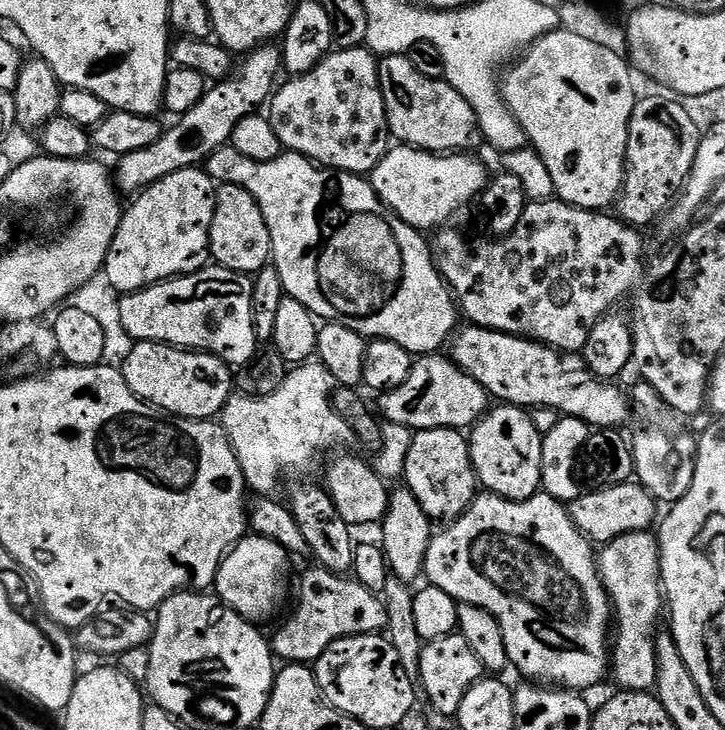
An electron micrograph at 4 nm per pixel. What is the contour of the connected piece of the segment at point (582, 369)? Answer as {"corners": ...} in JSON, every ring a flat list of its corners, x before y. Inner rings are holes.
{"corners":[[469,325,455,335,450,351,451,359,464,372,470,374,475,381,495,400,501,403,513,404,516,407,533,408,544,407,560,411,561,417,573,416,584,420,593,429,616,428,624,426,628,420,627,395,615,383,597,380,592,371,584,364,583,355,574,352,562,352,547,344,540,344,521,336,506,335,504,332,490,331,488,328]]}

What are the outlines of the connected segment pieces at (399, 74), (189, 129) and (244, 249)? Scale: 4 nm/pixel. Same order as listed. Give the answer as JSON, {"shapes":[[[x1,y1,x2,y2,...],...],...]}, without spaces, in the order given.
{"shapes":[[[405,54,380,60,380,85,386,102,389,133,395,139,397,136,401,145,441,154,471,149,468,147,472,139,478,136,474,110,470,110,470,102,466,102,466,98,462,98,447,80,426,78,426,74,421,74]],[[261,46,247,53,243,57,244,65,241,68,239,65,234,74,213,83,205,91,198,106,194,106,194,110,179,117,169,132,168,129,161,131,160,138,158,142,154,142,154,146,146,146,146,150,119,157,117,164,120,165,114,168,114,183,117,189,121,193,139,193,172,172,203,165,208,157,214,154,214,150,225,147,232,139,234,126,238,126,242,118,253,115,269,103,274,91,272,76,281,75,282,72,281,49,272,47,276,46]],[[221,184,216,188,214,222,210,226,210,256,219,267,245,274,257,274,272,260,272,235,262,218,258,202,242,186]]]}

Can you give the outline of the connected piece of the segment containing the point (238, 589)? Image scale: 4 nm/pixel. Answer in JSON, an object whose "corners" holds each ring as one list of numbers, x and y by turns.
{"corners":[[255,534,245,535,228,551,216,575,215,595,230,605,243,620,268,620,284,604,288,596,288,579,292,576,290,553,278,542]]}

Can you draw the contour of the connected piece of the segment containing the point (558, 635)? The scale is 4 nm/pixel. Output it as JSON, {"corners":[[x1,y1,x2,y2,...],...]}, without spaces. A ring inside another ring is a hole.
{"corners":[[491,494,477,495,467,512,447,525,445,532,437,531,430,542,430,550,426,550,426,562,423,575,428,576,427,583,433,588,450,594,460,604,473,604,485,610,500,624,502,638,506,642,506,654,509,665,532,682,543,682,548,686,559,686,569,690,585,690,592,688,603,676,610,672,610,629,614,624,612,601,600,577,597,557,594,555,594,545,588,537,583,536,572,520,572,513,561,501,547,494,537,494,528,500,505,500,503,496]]}

